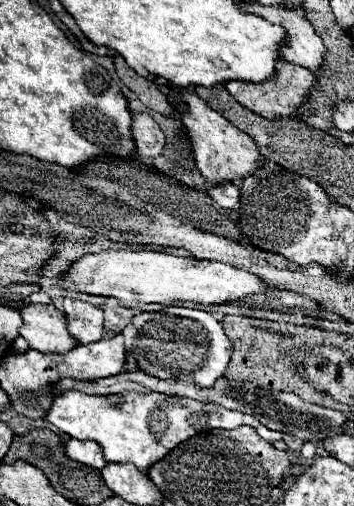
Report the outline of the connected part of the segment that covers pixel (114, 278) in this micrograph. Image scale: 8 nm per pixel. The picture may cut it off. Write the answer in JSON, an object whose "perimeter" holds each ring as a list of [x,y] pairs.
{"perimeter":[[[106,251],[98,255],[84,255],[78,259],[70,271],[58,279],[66,287],[76,287],[88,295],[114,297],[124,305],[140,303],[178,303],[192,301],[200,305],[220,305],[230,301],[240,301],[250,295],[266,293],[274,287],[264,283],[258,275],[218,263],[218,261],[198,261],[194,257],[174,257],[162,251]]]}

